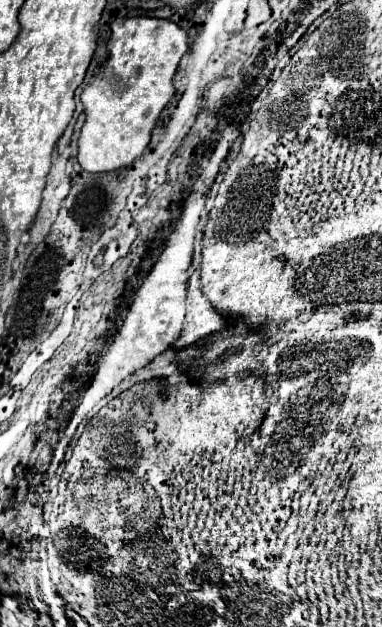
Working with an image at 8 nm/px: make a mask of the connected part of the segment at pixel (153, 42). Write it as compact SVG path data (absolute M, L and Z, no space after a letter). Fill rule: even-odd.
M136 16L126 20L118 18L110 24L110 28L112 28L112 36L108 40L108 60L104 72L98 74L94 82L82 90L86 122L82 126L80 140L78 140L78 162L86 172L92 174L118 170L122 166L132 164L138 156L142 156L142 152L150 142L150 132L154 128L158 114L174 94L172 78L180 58L188 50L186 30L164 18L148 18L148 16Z

